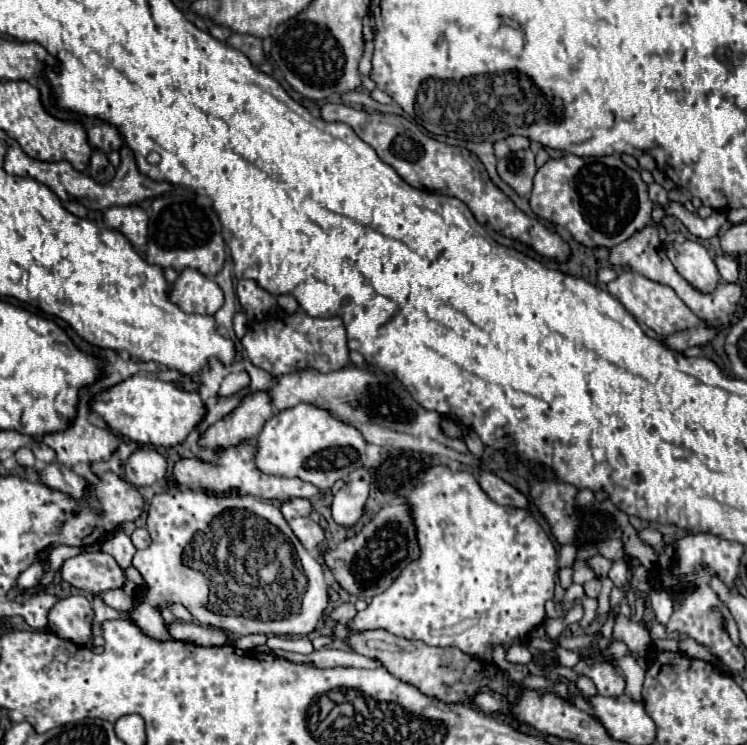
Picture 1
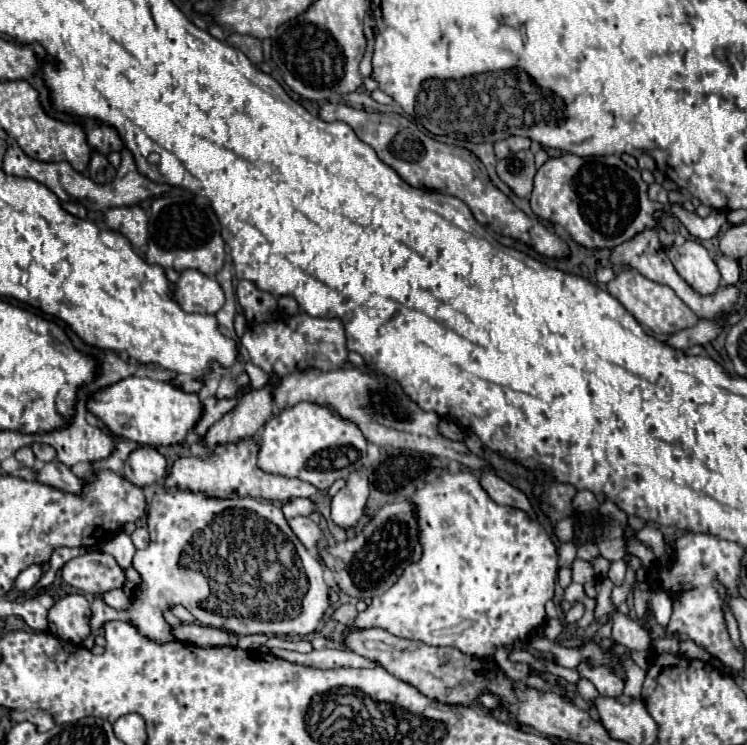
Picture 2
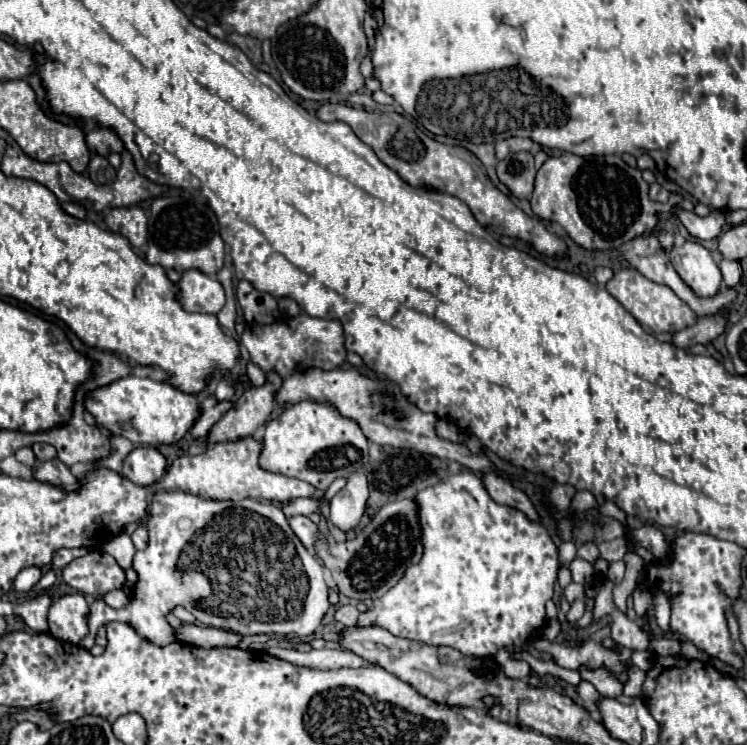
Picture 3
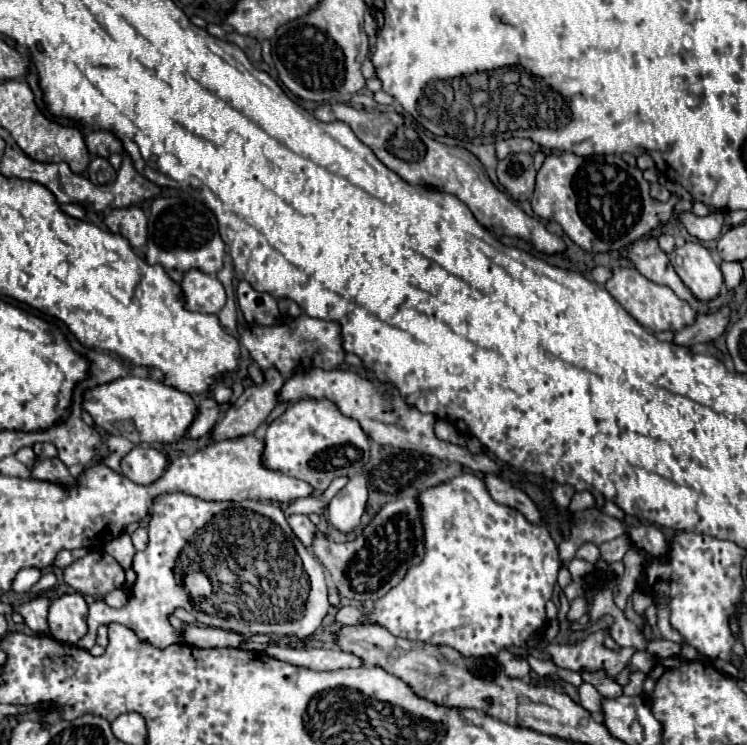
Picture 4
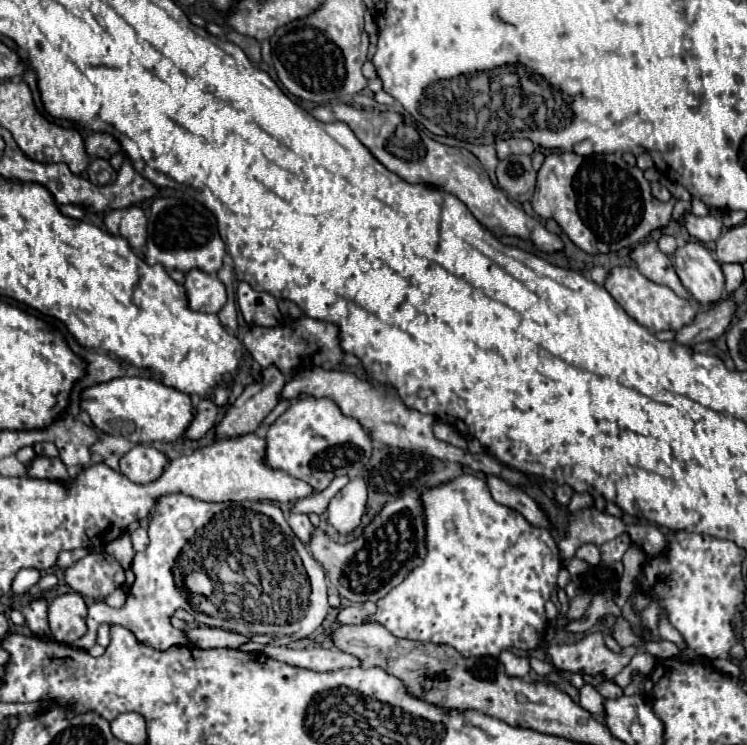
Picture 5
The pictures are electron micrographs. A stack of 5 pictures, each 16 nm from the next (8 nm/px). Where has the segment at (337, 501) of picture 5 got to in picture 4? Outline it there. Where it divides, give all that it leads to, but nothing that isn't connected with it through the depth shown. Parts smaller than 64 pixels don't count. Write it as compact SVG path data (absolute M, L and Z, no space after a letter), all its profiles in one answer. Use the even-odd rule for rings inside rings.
M354 474L348 478L348 484L330 500L328 520L340 530L350 532L360 524L360 518L366 508L368 482L364 474Z

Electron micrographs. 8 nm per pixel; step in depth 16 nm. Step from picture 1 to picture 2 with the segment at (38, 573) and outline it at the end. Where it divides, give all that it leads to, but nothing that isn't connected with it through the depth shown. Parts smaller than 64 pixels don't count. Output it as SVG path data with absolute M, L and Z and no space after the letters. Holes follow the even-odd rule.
M32 564L24 572L20 572L20 576L16 578L16 588L18 590L30 590L32 586L38 584L38 580L42 578L42 572L44 572L42 564Z

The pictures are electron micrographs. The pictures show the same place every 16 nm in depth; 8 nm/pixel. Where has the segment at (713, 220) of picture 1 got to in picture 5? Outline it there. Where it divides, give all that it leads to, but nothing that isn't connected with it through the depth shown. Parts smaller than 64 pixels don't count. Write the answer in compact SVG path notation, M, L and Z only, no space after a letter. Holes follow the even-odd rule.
M682 214L682 220L684 220L688 234L698 238L700 242L718 240L722 234L722 220L712 216L712 214L708 214L704 218L698 218L694 214Z

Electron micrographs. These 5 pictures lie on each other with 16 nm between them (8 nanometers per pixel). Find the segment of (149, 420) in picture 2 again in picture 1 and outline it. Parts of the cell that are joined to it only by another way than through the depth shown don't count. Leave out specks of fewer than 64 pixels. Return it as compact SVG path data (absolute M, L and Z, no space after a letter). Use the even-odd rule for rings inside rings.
M132 376L126 382L102 392L92 402L92 410L100 414L112 432L118 432L134 442L154 446L178 446L204 420L204 402L198 392L184 390L178 384L148 376Z

